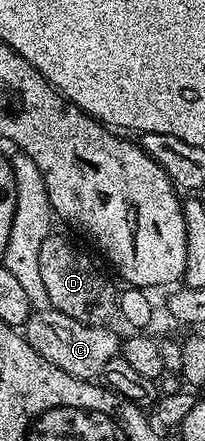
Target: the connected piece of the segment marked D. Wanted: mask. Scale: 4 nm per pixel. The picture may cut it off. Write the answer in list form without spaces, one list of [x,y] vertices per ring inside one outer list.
[[[53,234],[42,242],[38,270],[42,272],[42,286],[46,286],[49,305],[66,314],[66,318],[74,318],[83,324],[104,324],[107,316],[117,311],[117,289],[112,289],[111,282],[96,269],[95,262],[66,237]]]

